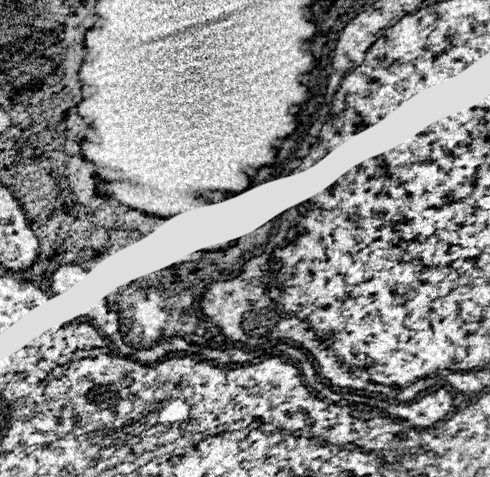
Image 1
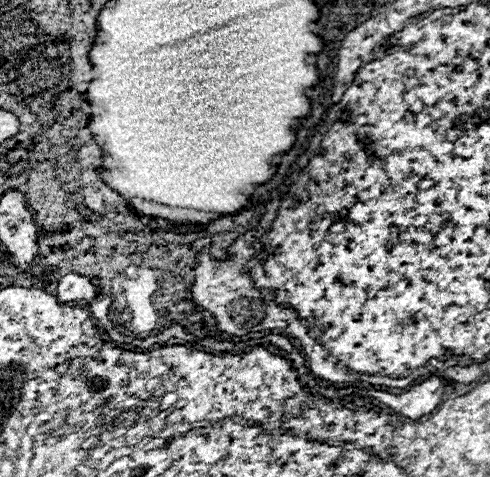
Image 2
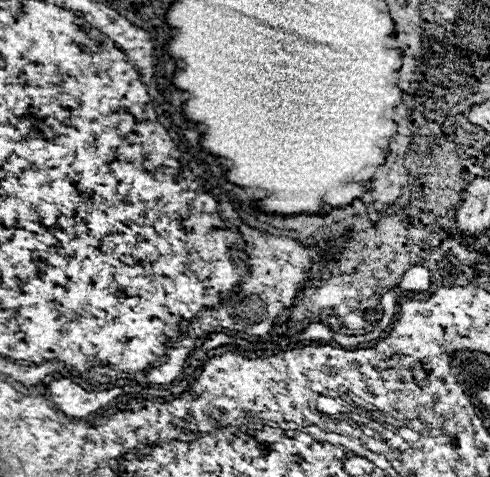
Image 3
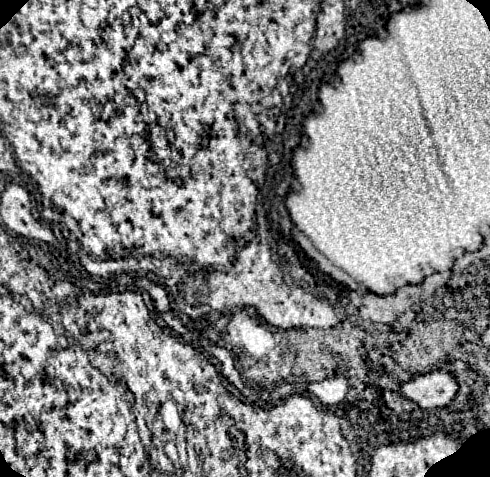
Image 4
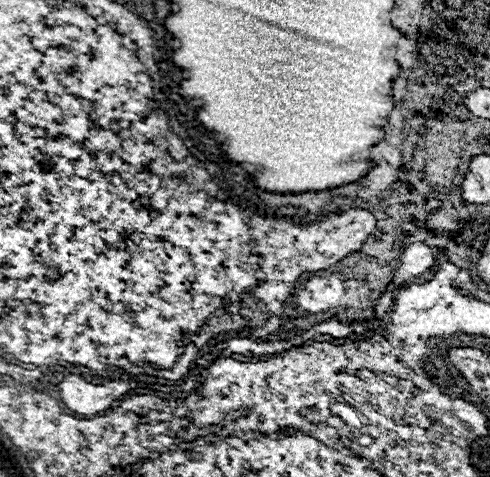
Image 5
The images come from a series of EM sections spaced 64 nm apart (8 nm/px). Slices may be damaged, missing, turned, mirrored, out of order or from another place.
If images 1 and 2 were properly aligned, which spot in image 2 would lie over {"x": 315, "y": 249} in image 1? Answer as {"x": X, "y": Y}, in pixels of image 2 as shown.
{"x": 308, "y": 237}

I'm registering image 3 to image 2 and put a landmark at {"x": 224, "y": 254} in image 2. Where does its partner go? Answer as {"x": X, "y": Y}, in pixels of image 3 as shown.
{"x": 265, "y": 254}

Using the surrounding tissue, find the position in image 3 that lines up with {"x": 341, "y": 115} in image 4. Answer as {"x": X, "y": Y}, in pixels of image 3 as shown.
{"x": 211, "y": 86}

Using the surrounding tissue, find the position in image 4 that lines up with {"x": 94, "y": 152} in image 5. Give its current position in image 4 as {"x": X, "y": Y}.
{"x": 216, "y": 67}

